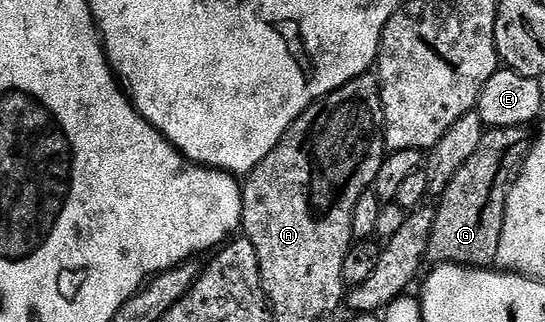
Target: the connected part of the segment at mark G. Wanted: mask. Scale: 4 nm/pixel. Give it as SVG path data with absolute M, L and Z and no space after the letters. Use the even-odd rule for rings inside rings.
M492 127L484 130L481 145L473 157L457 169L453 181L441 193L443 199L437 203L435 224L431 241L427 246L427 259L432 264L462 263L471 267L490 268L495 263L499 248L499 228L503 226L502 214L487 215L487 206L495 195L495 182L503 171L507 154L518 143L523 143L529 133L527 127Z

